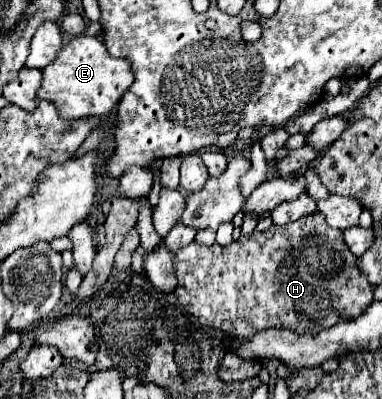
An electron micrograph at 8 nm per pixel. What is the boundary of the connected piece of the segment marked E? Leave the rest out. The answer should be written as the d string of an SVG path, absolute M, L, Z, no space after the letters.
M79 35L59 51L59 57L55 57L47 69L43 69L43 83L37 89L37 97L53 103L63 119L103 117L119 103L123 93L133 85L133 79L127 59L111 57L97 37Z

